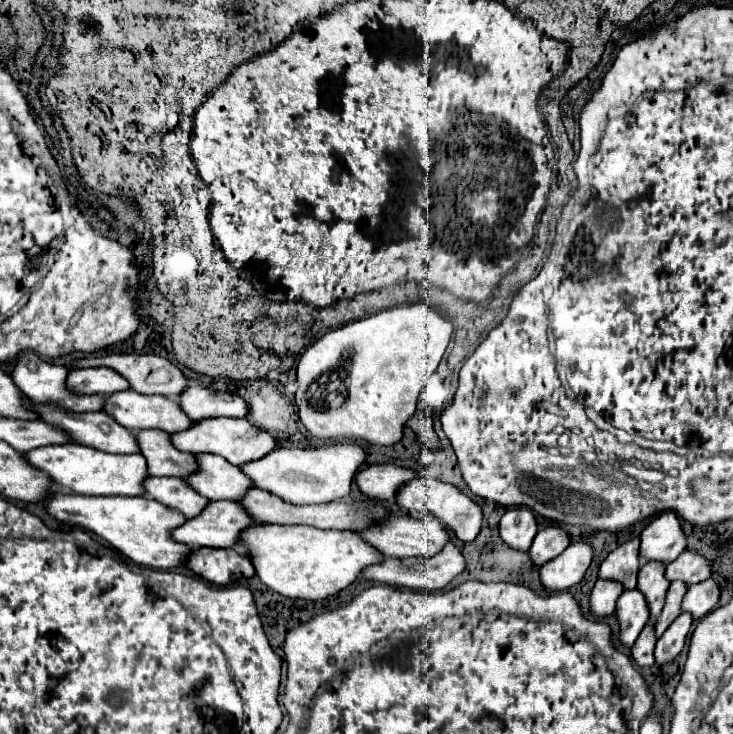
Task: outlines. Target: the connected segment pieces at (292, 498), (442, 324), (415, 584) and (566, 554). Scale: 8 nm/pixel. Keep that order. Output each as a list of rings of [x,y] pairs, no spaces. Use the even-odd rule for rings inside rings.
[[[337,443],[317,449],[285,449],[279,447],[259,461],[243,465],[243,471],[255,487],[275,493],[289,503],[309,505],[309,503],[331,503],[351,495],[351,483],[357,469],[365,463],[365,451],[355,443]]]
[[[419,301],[419,303],[411,303],[411,305],[397,305],[397,307],[391,307],[391,309],[383,309],[379,313],[373,313],[365,319],[359,319],[359,321],[353,321],[353,323],[347,323],[343,327],[337,327],[329,333],[325,333],[323,337],[319,337],[313,345],[309,345],[305,349],[305,353],[301,355],[299,359],[299,365],[297,365],[297,383],[299,383],[299,389],[295,393],[295,403],[299,407],[299,419],[301,423],[307,427],[307,431],[319,439],[339,439],[339,437],[345,437],[345,439],[363,439],[363,441],[369,441],[369,443],[375,443],[375,445],[395,445],[401,435],[403,435],[403,425],[407,423],[407,419],[415,413],[415,407],[417,407],[417,401],[419,401],[419,393],[429,377],[429,373],[435,373],[447,345],[449,345],[449,339],[451,339],[451,333],[453,333],[453,325],[443,317],[442,310],[437,310],[433,305],[425,303],[425,301]]]
[[[449,543],[439,555],[431,557],[431,559],[423,559],[423,557],[409,557],[409,559],[383,559],[383,563],[379,565],[371,565],[363,571],[365,579],[373,579],[379,583],[387,583],[387,585],[397,585],[397,587],[409,587],[409,589],[443,589],[447,587],[455,577],[459,577],[463,571],[467,569],[467,561],[461,555],[461,551]]]
[[[571,543],[559,557],[541,567],[541,583],[549,591],[565,591],[577,585],[593,561],[589,543]]]

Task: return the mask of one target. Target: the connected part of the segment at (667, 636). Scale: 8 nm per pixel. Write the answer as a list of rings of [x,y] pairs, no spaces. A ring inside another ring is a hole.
[[[681,613],[669,625],[669,629],[663,633],[663,637],[657,641],[657,647],[655,647],[655,659],[659,665],[675,659],[683,651],[691,625],[693,625],[693,615],[687,615],[687,613]]]

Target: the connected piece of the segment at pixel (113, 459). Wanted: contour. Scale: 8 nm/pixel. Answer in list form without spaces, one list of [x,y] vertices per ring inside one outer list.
[[[79,443],[67,445],[47,445],[37,447],[27,453],[27,461],[49,473],[55,487],[65,493],[79,493],[79,495],[123,495],[123,497],[141,497],[143,495],[143,479],[147,479],[147,461],[143,455],[113,455],[103,453],[93,447],[83,447]]]

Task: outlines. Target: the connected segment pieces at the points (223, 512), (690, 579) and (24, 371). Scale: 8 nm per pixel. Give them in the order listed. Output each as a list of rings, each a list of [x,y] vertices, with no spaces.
[[[211,501],[207,505],[207,509],[199,515],[189,519],[185,525],[177,527],[173,531],[173,537],[185,545],[189,545],[191,549],[199,549],[199,547],[211,547],[211,549],[227,549],[227,547],[237,547],[239,545],[239,535],[247,529],[247,527],[257,527],[261,523],[257,523],[255,519],[245,515],[245,507],[241,503],[235,501]]]
[[[685,551],[675,561],[667,563],[665,575],[669,581],[681,579],[687,585],[695,585],[711,577],[711,563],[707,563],[705,555],[699,555],[697,551]]]
[[[25,351],[21,355],[21,359],[17,361],[15,369],[13,369],[13,381],[15,385],[33,401],[33,403],[55,403],[57,407],[63,407],[63,411],[101,411],[103,405],[105,405],[105,399],[107,395],[77,395],[73,393],[71,389],[67,389],[67,369],[65,367],[59,367],[59,365],[53,365],[53,363],[47,363],[43,361],[41,357],[37,357],[35,353],[31,351]]]

